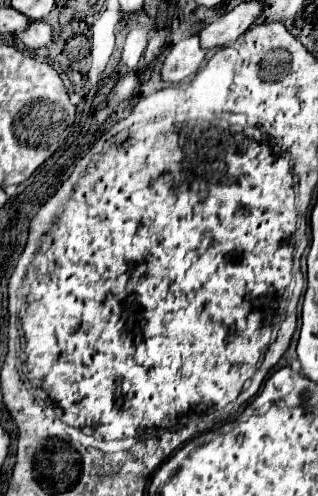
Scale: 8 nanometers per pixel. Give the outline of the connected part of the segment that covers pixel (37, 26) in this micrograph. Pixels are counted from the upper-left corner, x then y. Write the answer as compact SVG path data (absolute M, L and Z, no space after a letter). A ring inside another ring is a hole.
M34 22L30 24L30 30L26 30L24 36L18 36L28 48L44 48L48 44L52 44L54 32L50 28L48 22Z

